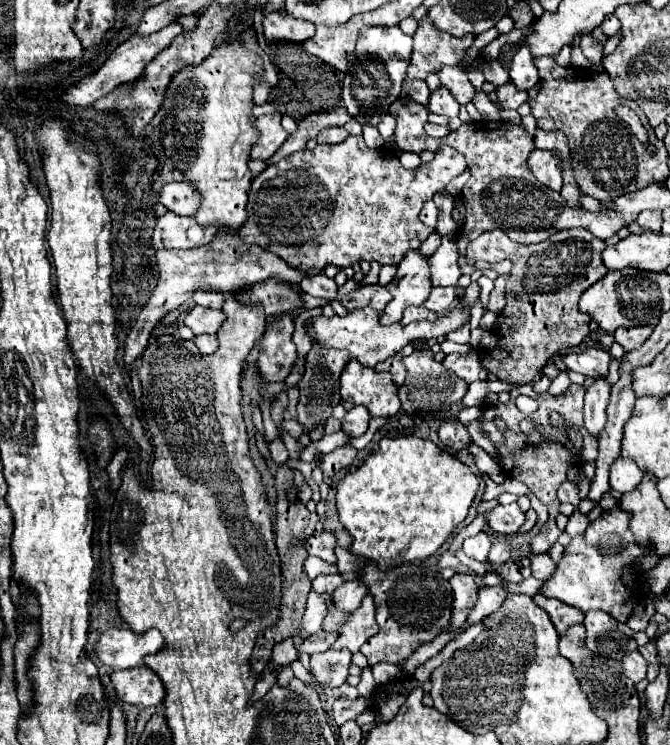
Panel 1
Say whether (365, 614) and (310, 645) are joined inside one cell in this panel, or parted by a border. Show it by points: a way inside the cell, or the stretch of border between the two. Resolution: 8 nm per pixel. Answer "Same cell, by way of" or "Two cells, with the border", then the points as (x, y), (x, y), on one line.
Two cells, with the border (323, 631), (324, 633), (337, 634), (337, 639), (331, 644), (330, 648)

